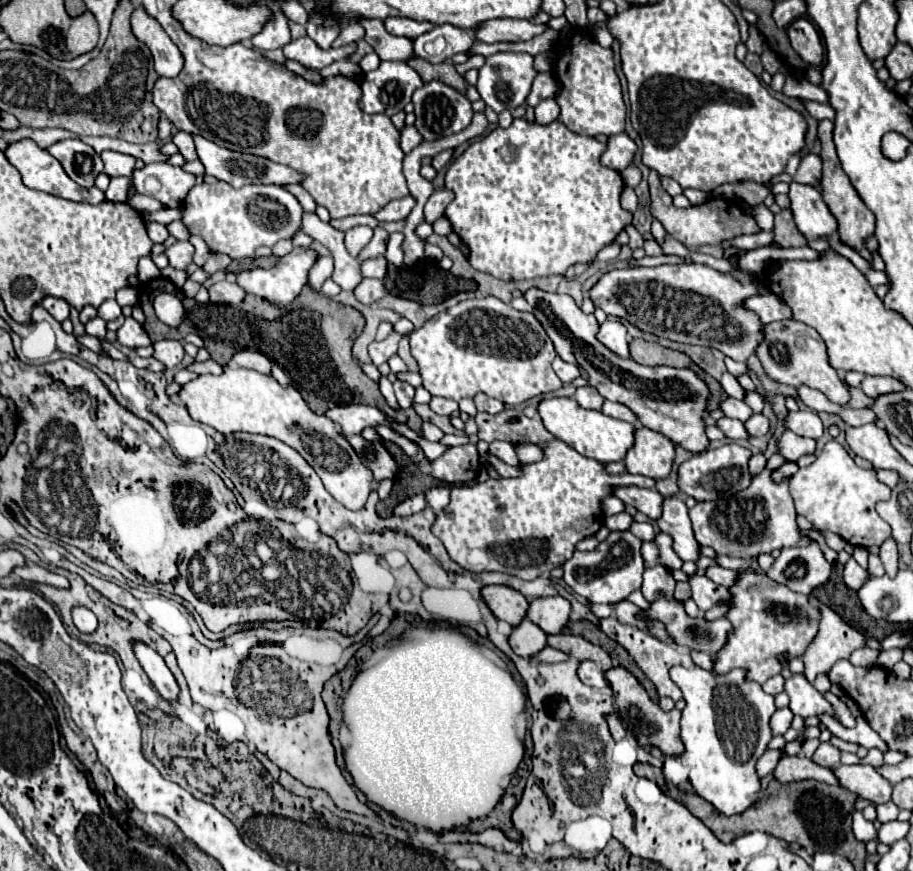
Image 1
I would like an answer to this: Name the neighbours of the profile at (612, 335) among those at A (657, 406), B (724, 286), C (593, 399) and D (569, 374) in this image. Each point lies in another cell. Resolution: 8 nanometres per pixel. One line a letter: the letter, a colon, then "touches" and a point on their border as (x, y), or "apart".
A: touches (607, 347)
B: touches (616, 318)
C: apart
D: apart

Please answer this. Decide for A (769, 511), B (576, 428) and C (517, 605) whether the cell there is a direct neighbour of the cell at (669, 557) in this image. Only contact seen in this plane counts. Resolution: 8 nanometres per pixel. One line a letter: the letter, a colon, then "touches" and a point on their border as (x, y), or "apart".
A: apart
B: apart
C: apart

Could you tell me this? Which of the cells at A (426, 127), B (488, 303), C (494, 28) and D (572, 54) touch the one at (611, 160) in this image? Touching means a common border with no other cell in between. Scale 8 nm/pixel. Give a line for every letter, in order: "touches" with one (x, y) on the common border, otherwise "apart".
A: apart
B: apart
C: apart
D: touches (616, 133)

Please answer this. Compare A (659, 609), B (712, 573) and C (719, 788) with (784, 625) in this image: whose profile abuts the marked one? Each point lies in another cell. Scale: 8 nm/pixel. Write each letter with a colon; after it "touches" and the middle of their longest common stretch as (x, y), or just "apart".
A: touches (726, 633)
B: touches (734, 580)
C: touches (732, 670)

